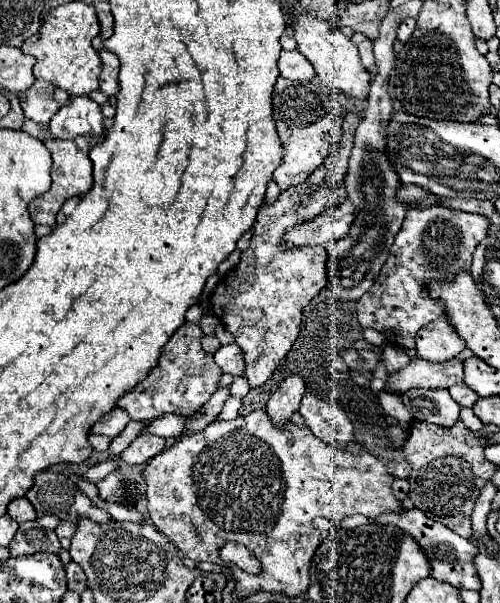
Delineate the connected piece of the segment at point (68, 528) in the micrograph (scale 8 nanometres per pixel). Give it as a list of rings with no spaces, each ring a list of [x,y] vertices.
[[[60,521],[60,525],[58,525],[54,531],[56,531],[62,547],[68,549],[68,547],[70,547],[70,539],[72,539],[72,535],[76,533],[76,525],[74,525],[74,523],[68,523],[68,521]]]

